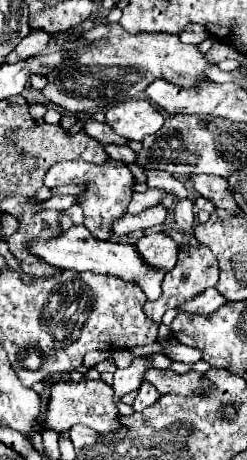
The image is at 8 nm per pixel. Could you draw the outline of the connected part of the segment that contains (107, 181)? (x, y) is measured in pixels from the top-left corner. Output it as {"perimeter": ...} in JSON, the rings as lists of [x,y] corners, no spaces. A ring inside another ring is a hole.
{"perimeter":[[[107,159],[103,165],[93,165],[85,161],[61,161],[61,163],[55,163],[45,175],[45,185],[49,187],[71,185],[71,183],[73,185],[89,183],[87,191],[79,195],[79,205],[83,205],[83,211],[85,211],[85,227],[89,227],[93,237],[109,239],[111,223],[125,213],[129,205],[129,195],[133,193],[133,175],[127,169],[127,165],[115,159]]]}

